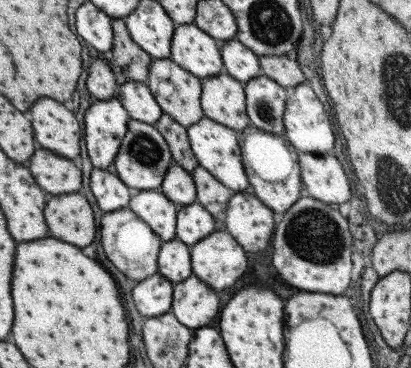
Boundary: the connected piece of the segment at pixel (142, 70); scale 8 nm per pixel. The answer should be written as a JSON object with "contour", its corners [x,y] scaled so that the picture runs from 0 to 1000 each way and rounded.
{"contour":[[[270,52],[275,111],[265,141],[273,174],[316,220],[358,223],[370,158],[326,114],[307,82],[299,52]]]}

